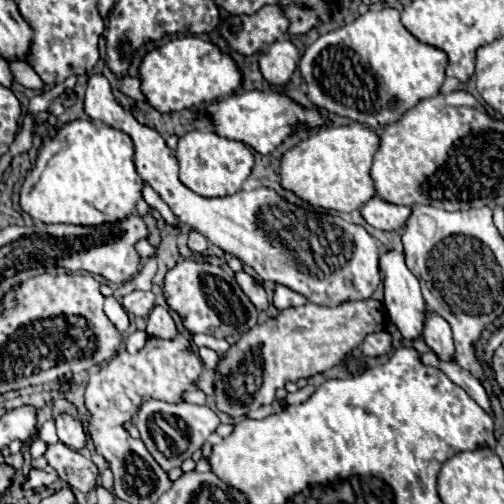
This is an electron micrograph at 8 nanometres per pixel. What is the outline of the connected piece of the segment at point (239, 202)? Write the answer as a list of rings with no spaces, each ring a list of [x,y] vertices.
[[[92,74],[88,78],[84,110],[92,120],[102,120],[112,128],[126,132],[134,140],[138,174],[160,194],[160,198],[184,224],[202,232],[226,254],[240,258],[262,280],[288,286],[290,290],[306,296],[308,302],[320,306],[338,306],[348,300],[370,298],[382,282],[378,266],[380,244],[362,226],[350,224],[324,210],[288,204],[272,188],[238,190],[232,196],[220,198],[204,198],[190,192],[190,188],[178,180],[178,160],[166,146],[164,138],[154,128],[142,126],[114,100],[104,74]]]

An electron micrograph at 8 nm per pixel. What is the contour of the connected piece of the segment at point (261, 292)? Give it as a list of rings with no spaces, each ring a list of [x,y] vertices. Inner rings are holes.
[[[238,272],[238,274],[236,274],[236,280],[238,280],[242,292],[248,296],[248,300],[250,300],[260,312],[264,312],[264,310],[270,306],[270,300],[268,300],[268,296],[266,296],[266,290],[264,290],[262,284],[258,284],[252,276],[248,276],[246,272]]]

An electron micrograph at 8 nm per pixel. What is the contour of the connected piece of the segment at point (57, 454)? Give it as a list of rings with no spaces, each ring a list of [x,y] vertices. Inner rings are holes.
[[[62,442],[48,446],[44,458],[64,482],[80,492],[90,492],[98,484],[98,468],[90,458],[66,448]]]

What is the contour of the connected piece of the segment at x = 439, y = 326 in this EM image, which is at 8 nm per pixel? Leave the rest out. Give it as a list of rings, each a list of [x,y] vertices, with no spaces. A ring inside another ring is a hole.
[[[428,310],[424,324],[424,342],[440,360],[454,360],[454,340],[452,330],[444,318]]]

